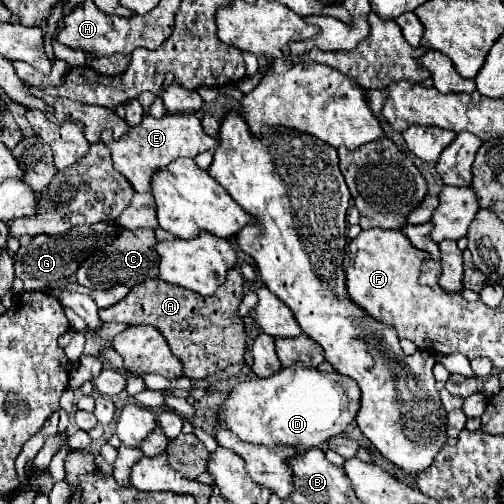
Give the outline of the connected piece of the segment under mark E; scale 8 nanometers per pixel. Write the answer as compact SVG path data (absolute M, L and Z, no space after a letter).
M144 114L142 122L138 126L130 126L130 130L122 138L116 140L110 136L110 132L104 132L100 140L110 148L114 168L118 168L118 172L122 172L122 176L130 180L134 192L148 192L152 172L170 164L170 160L178 156L194 158L200 152L216 148L216 140L204 132L200 120L194 114L178 114L178 116L168 114L164 118Z

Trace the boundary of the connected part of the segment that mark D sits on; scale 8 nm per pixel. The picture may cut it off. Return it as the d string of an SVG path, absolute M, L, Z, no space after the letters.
M304 364L282 368L270 378L240 382L220 404L216 422L238 434L248 444L266 448L294 446L316 448L344 432L360 408L360 388L338 372L320 372Z

